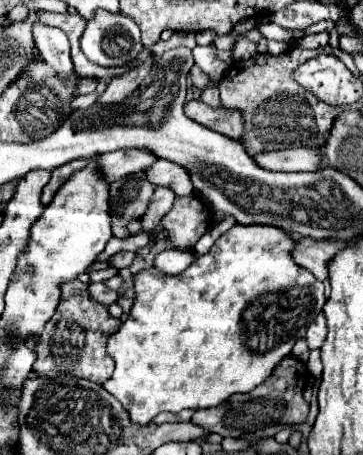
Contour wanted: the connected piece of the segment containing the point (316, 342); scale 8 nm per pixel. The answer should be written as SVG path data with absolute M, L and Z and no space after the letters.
M320 313L320 315L312 321L312 325L308 327L308 331L306 331L308 347L310 347L310 349L320 349L322 343L324 343L324 339L326 339L326 333L328 333L328 329L326 329L326 317L324 317L324 313Z

